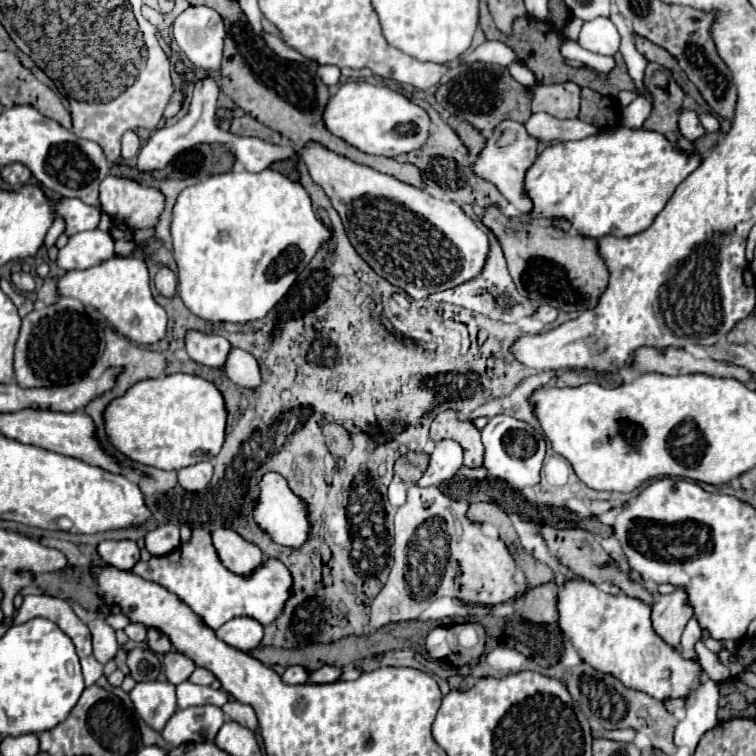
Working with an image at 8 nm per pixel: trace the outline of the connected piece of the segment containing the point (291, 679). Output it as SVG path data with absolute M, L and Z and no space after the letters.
M289 666L283 674L285 684L305 684L309 680L309 670L305 666Z

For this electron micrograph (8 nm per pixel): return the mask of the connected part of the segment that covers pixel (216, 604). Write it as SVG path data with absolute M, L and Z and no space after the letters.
M193 528L191 538L181 540L179 548L165 556L151 556L147 562L139 560L131 568L131 572L177 594L177 598L185 602L211 630L217 630L227 620L237 616L249 616L259 624L269 626L283 614L285 602L289 600L293 590L293 578L289 568L275 558L263 558L259 568L255 568L249 576L227 570L221 564L217 550L211 542L211 532L205 528Z

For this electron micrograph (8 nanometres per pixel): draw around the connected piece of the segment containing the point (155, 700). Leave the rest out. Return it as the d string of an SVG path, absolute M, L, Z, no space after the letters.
M139 682L131 692L131 702L143 722L161 732L167 720L177 710L175 702L175 686L169 682Z

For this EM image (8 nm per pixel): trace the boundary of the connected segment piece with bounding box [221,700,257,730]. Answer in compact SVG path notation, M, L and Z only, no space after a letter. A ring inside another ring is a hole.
M229 700L221 710L223 710L231 720L235 720L235 722L251 728L251 730L257 730L257 716L255 716L255 712L253 712L251 706L241 704L241 702L237 702L237 700Z

